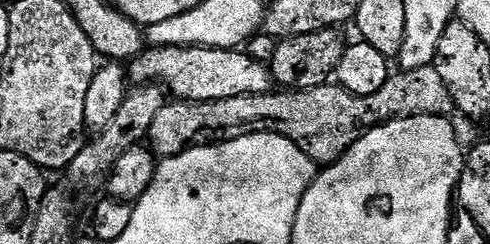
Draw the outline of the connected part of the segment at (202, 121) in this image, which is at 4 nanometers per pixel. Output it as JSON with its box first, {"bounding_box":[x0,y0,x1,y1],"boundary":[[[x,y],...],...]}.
{"bounding_box":[148,64,454,164],"boundary":[[[426,64],[414,66],[403,74],[391,73],[384,88],[372,92],[372,96],[356,96],[340,85],[327,84],[307,90],[231,96],[228,100],[170,100],[156,112],[156,120],[152,120],[148,146],[159,159],[164,159],[194,146],[213,146],[216,142],[236,140],[249,134],[279,134],[292,140],[292,144],[315,164],[329,164],[360,135],[393,118],[446,118],[454,113],[452,92],[444,88],[444,79],[434,65]]]}

